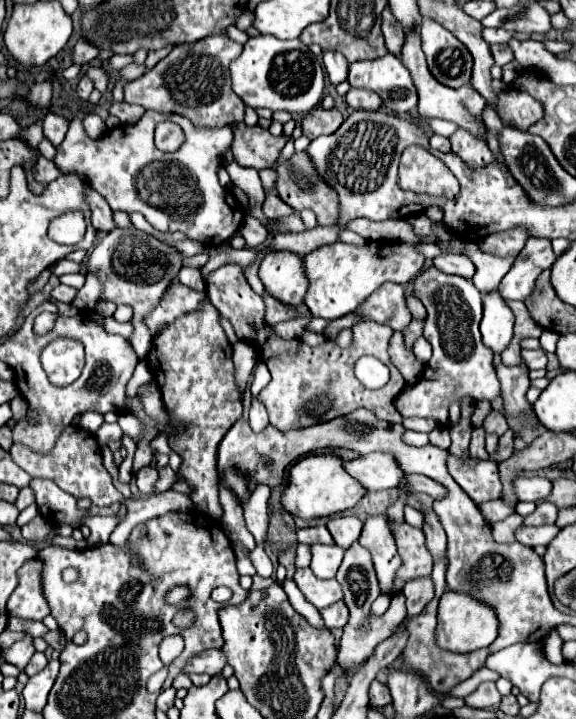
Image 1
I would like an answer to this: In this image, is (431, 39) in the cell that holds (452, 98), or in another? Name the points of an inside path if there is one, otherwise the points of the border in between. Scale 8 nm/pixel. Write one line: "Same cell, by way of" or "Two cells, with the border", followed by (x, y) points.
Two cells, with the border (419, 25), (422, 47), (433, 78), (436, 78), (437, 82), (440, 82), (442, 85), (454, 89), (459, 89), (469, 84)

